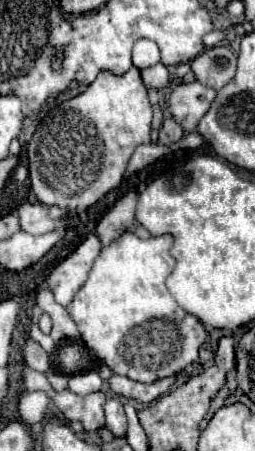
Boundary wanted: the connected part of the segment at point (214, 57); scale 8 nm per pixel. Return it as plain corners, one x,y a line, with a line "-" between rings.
227,46
207,48
191,62
197,80
215,90
223,88
223,84
231,80
231,76
235,74
235,66
237,66
237,56

